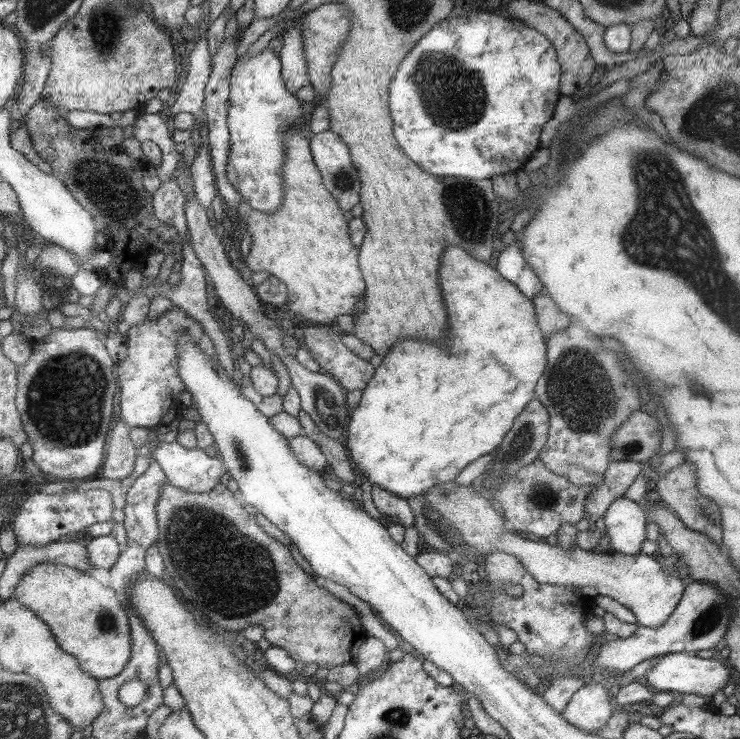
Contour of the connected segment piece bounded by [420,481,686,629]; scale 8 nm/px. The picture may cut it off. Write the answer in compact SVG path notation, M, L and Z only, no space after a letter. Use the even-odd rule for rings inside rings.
M454 481L433 486L420 497L439 518L445 520L450 528L461 535L466 547L476 550L485 558L492 553L501 552L510 555L523 564L523 568L537 583L552 586L585 587L597 590L599 596L609 596L633 613L637 624L654 629L665 623L673 613L679 598L686 588L677 580L659 568L651 555L637 554L624 556L616 553L593 554L591 551L577 548L560 548L547 543L532 542L519 536L506 526L505 520L498 514L489 500L481 497L471 487L457 486Z

